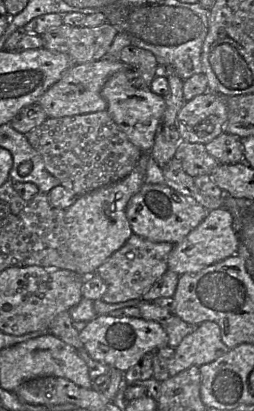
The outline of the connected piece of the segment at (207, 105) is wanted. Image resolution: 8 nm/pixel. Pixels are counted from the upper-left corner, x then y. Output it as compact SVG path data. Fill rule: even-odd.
M208 90L184 103L177 115L181 140L206 145L224 133L228 114L223 97Z

